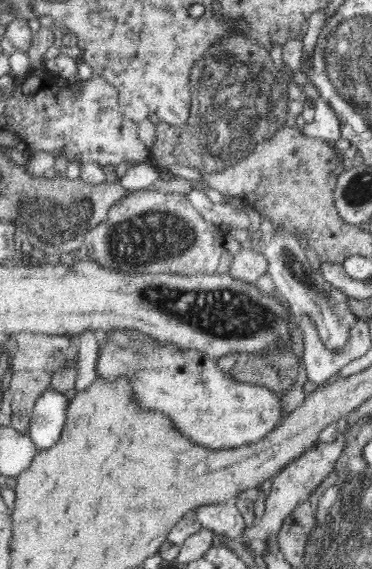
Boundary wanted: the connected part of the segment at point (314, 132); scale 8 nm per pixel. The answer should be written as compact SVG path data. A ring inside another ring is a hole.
M322 98L313 101L312 108L315 110L314 122L298 129L305 136L316 137L332 144L338 141L342 131L340 120L333 108Z

